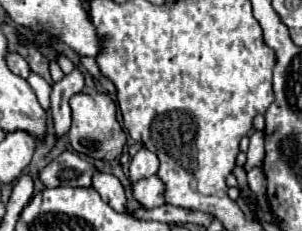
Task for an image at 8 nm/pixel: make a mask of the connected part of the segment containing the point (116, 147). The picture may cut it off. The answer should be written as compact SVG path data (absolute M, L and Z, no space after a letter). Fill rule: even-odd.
M76 93L70 99L70 109L72 109L72 125L68 131L68 141L74 147L74 151L84 153L92 159L106 159L106 161L120 157L126 145L126 133L122 131L116 119L116 103L108 93L96 93L96 95Z

